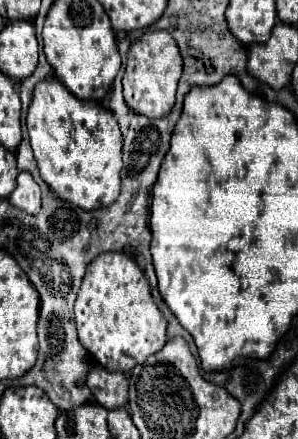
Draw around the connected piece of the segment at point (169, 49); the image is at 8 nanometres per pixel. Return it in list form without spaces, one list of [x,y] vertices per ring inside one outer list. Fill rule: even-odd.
[[[145,32],[131,48],[123,74],[123,98],[131,110],[147,118],[167,116],[175,104],[175,90],[181,78],[183,58],[169,32]]]

